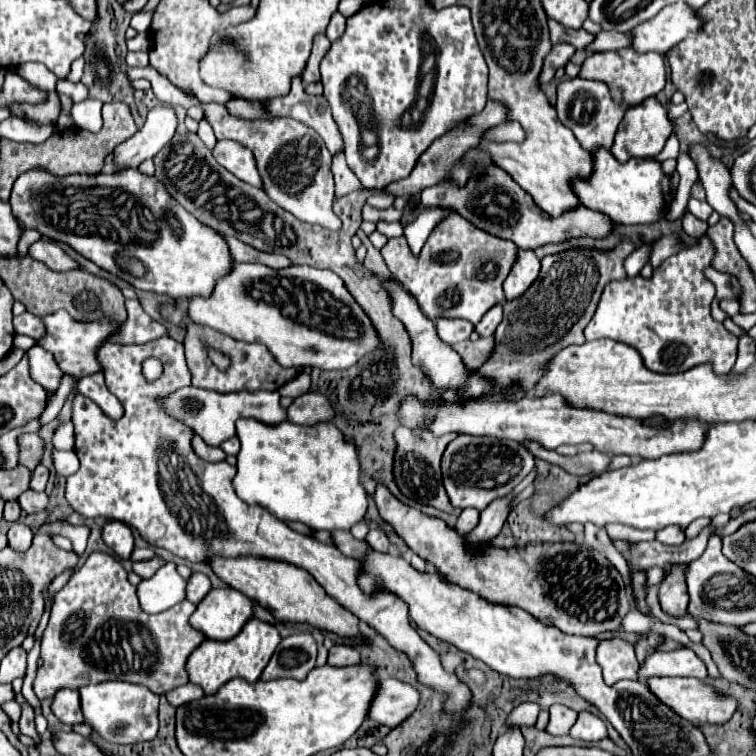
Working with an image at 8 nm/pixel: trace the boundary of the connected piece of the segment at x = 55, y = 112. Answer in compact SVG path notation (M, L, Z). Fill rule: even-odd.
M47 91L45 95L47 97L43 103L13 103L7 109L11 111L11 115L23 121L31 121L37 125L55 125L61 111L59 95L57 91Z

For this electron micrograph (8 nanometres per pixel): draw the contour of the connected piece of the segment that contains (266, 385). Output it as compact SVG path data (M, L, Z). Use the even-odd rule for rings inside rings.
M195 325L193 329L187 331L185 335L185 357L187 357L187 367L193 375L193 385L195 387L203 387L203 389L211 389L211 391L219 391L219 393L231 393L231 391L257 391L257 389L265 389L265 391L277 391L281 385L285 385L287 381L291 381L301 369L287 369L281 367L275 357L269 353L269 349L261 343L247 343L245 341L235 341L231 337L225 337L223 333L217 333L215 329L209 327L199 327ZM205 343L231 353L231 361L233 365L227 371L219 371L217 367L213 367L213 363L209 361L207 353L205 353Z

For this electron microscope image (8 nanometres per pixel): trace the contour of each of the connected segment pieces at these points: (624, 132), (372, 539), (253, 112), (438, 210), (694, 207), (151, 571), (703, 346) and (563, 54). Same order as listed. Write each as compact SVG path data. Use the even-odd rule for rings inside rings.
M649 97L641 105L627 109L627 113L625 113L623 121L619 123L619 129L615 133L611 153L621 163L625 163L631 157L649 157L649 159L653 159L661 153L661 149L665 147L671 133L673 133L673 125L667 117L667 109L655 97Z
M373 529L373 531L367 533L367 543L369 543L375 551L381 551L381 553L389 551L389 539L387 539L387 535L385 535L383 531L379 531L379 529Z
M233 99L233 103L227 103L229 113L245 117L245 119L257 119L257 117L269 117L265 111L261 111L261 107L251 107L251 103L241 101L241 99Z
M397 197L393 203L395 209L403 211L401 217L401 225L403 225L403 235L409 243L409 249L413 251L413 255L419 255L425 241L429 239L431 231L453 211L451 209L443 209L443 207L425 207L425 205L411 205L407 197ZM407 217L413 217L411 221L405 223Z
M689 199L687 209L689 209L695 217L699 217L699 219L703 219L703 221L707 221L707 217L709 217L711 211L713 211L707 201L699 201L699 199Z
M153 557L153 559L149 559L149 561L137 561L137 563L133 563L133 571L135 571L141 579L149 579L151 575L155 575L155 571L157 571L161 565L165 565L165 561L163 561L161 557Z
M703 235L695 239L695 243L689 243L689 245L681 243L681 249L673 253L671 257L667 257L653 271L653 277L643 279L641 275L637 275L637 277L627 277L625 281L617 281L617 283L611 281L601 295L601 301L597 305L593 319L585 327L585 339L593 341L593 339L609 337L613 341L631 345L641 353L645 367L657 373L679 373L695 365L709 363L717 375L721 373L725 375L735 365L739 339L733 333L729 333L723 327L723 323L717 323L711 317L711 301L715 297L715 285L705 277L703 271L711 265L713 255L715 255L713 241L707 235Z
M555 45L549 53L547 53L547 57L545 57L545 61L543 61L543 69L541 69L541 79L539 79L539 85L545 85L545 83L549 83L551 79L553 79L553 75L555 75L555 71L559 69L559 67L565 67L567 65L567 61L571 59L571 55L575 53L575 49L571 47L571 45Z

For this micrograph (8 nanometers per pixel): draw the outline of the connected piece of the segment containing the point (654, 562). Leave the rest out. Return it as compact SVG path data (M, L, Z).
M707 527L691 541L683 541L681 545L663 545L659 541L649 541L649 543L629 543L621 539L611 539L615 549L635 563L637 569L647 569L647 567L663 567L667 563L689 563L697 559L707 545Z

